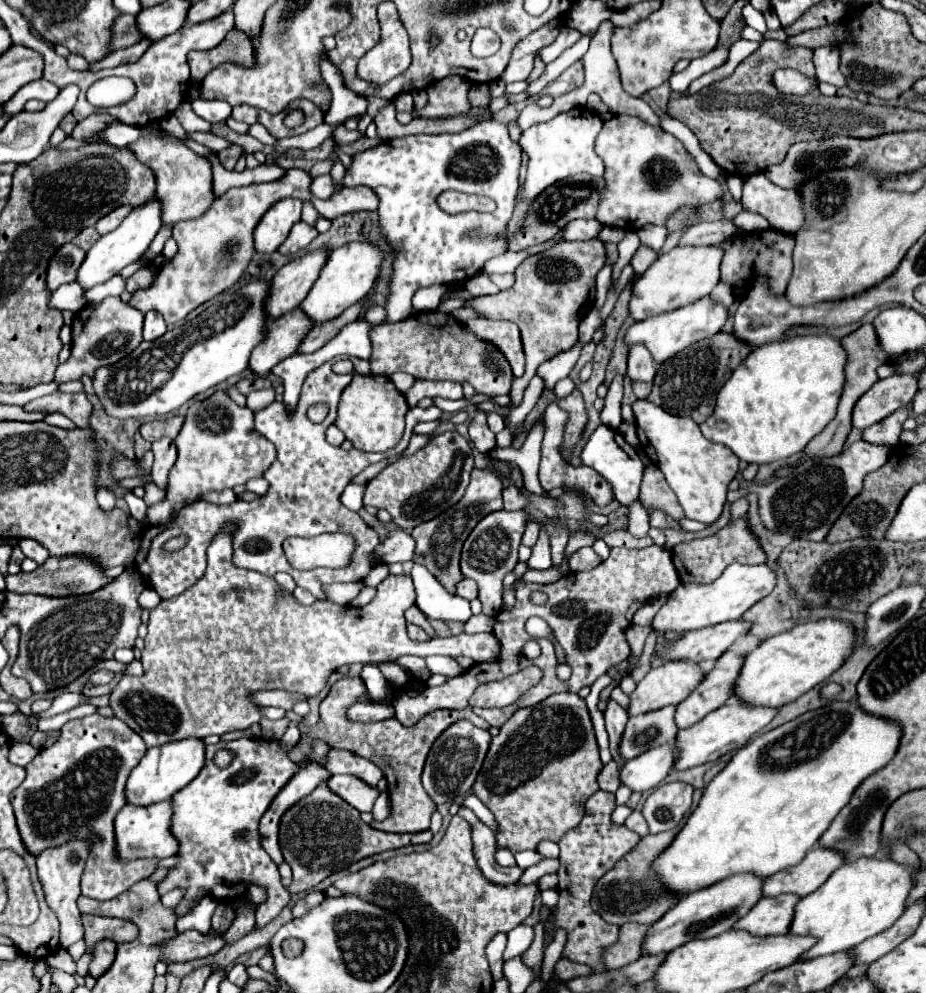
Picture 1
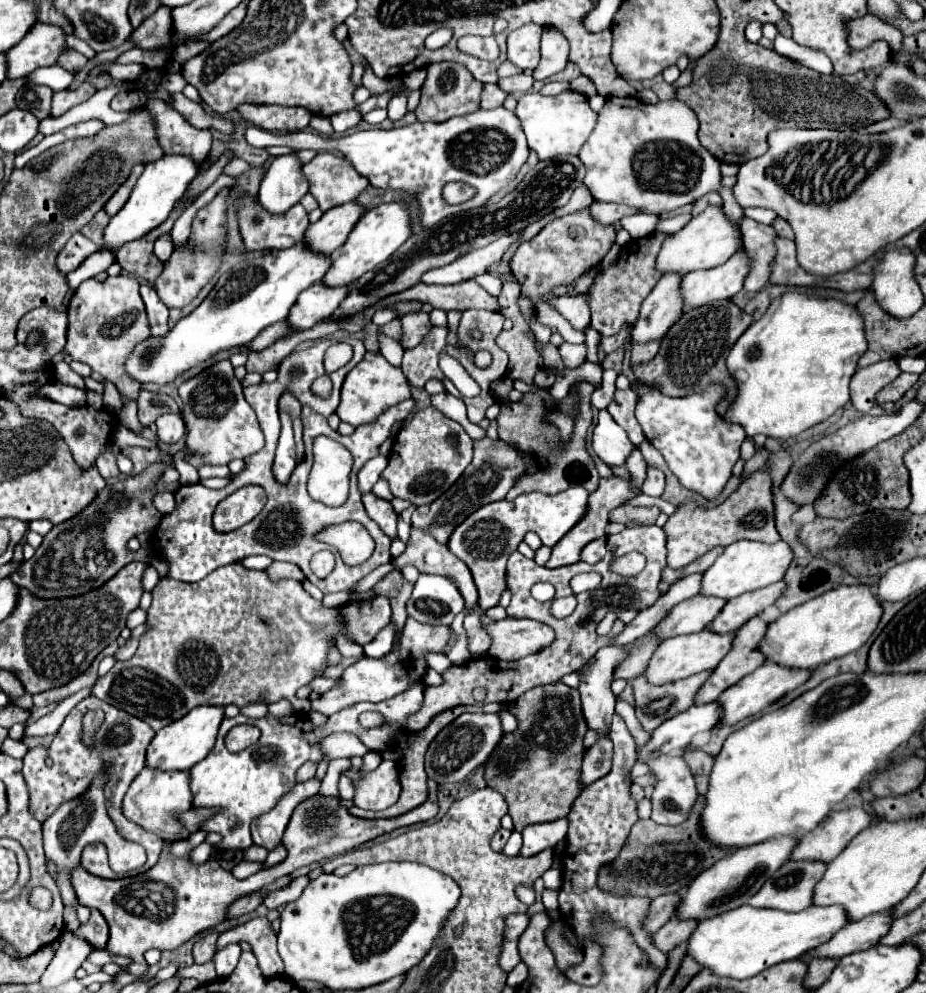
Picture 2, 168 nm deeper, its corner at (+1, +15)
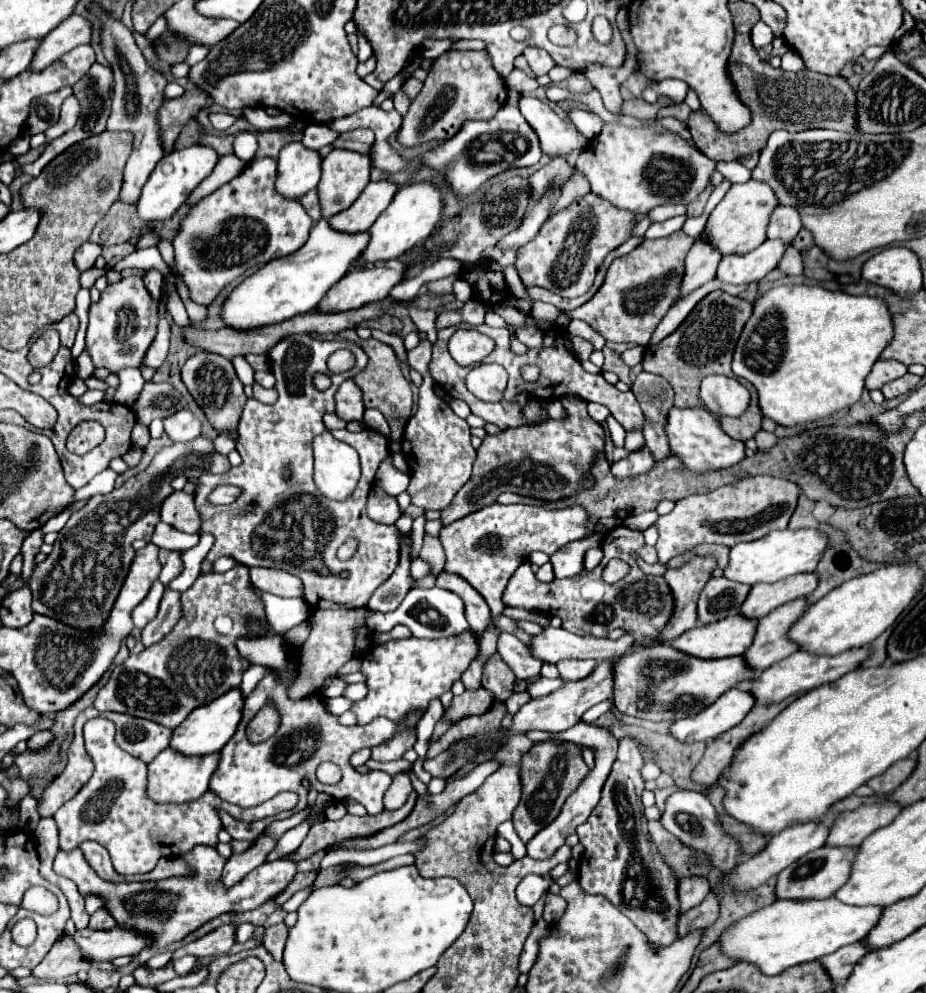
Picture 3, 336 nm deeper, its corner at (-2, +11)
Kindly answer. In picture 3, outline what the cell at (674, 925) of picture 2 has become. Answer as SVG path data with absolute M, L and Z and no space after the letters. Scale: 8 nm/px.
M708 893L700 905L682 913L678 921L678 933L686 935L692 929L706 929L718 919L718 913L720 913L720 901L714 893Z

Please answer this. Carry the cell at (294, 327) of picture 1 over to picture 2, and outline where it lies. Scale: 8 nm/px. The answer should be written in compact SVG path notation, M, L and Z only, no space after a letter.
M321 283L311 285L303 293L299 293L299 299L295 301L295 305L287 315L287 323L297 331L311 329L313 325L321 323L325 317L331 315L331 309L335 309L335 305L343 301L345 293L347 287L331 289Z

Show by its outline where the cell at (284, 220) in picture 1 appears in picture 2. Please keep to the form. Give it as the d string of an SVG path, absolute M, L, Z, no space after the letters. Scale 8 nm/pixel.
M295 155L275 157L265 173L259 189L259 203L271 215L281 215L301 201L309 185L301 173L301 163Z

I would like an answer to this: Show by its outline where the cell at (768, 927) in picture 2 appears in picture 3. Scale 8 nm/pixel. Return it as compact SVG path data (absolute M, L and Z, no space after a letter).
M834 897L828 899L804 899L782 901L778 899L770 907L764 907L736 923L720 935L722 951L738 961L754 963L764 975L778 975L788 967L816 961L824 955L838 951L844 945L862 941L880 921L884 907L880 905L846 905Z

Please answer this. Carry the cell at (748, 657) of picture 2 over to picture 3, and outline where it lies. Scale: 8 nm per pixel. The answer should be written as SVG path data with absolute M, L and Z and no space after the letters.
M794 599L758 621L758 633L754 637L754 643L744 653L752 669L764 671L800 649L798 643L788 639L788 631L798 621L798 617L804 615L806 609L806 599Z

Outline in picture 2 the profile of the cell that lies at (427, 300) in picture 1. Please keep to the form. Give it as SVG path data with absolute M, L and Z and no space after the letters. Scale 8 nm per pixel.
M517 235L515 237L501 237L501 241L491 243L491 245L483 247L483 249L479 249L479 251L465 253L463 257L455 259L451 265L443 265L443 267L427 271L421 277L421 281L427 283L427 285L433 285L433 283L437 283L437 285L451 285L451 283L473 279L473 277L485 273L491 263L499 261L501 255L503 255L503 251L513 241L517 241Z

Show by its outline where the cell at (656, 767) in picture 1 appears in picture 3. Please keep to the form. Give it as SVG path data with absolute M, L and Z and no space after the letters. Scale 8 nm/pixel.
M730 689L710 705L710 709L696 717L686 717L670 727L670 735L680 741L712 741L724 731L738 725L754 707L754 695L750 691Z

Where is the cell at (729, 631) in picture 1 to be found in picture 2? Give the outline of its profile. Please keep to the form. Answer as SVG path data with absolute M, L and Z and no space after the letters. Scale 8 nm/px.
M783 581L767 585L767 587L759 589L759 591L743 593L743 595L739 595L735 599L727 601L725 607L721 609L721 613L707 625L707 629L713 631L713 633L719 633L719 635L737 631L751 617L755 617L757 613L761 613L763 609L773 605L781 591L783 591Z

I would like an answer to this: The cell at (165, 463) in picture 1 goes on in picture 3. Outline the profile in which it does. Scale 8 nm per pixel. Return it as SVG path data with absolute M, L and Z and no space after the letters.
M188 409L174 413L174 417L166 417L164 427L172 441L192 441L202 431L202 423Z

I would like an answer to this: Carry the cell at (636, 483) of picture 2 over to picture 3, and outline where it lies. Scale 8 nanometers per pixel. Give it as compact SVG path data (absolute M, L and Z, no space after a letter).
M632 429L632 433L626 435L626 449L628 451L634 451L634 449L640 449L644 445L644 435L640 429Z

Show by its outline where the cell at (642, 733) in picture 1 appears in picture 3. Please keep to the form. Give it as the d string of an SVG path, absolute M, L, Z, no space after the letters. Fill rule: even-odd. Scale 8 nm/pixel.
M632 645L624 655L616 657L614 669L614 707L622 707L626 715L650 719L650 721L674 721L700 713L712 705L722 693L738 687L742 681L756 679L756 671L750 669L744 655L722 659L690 657L670 645ZM646 669L674 669L670 677L654 681Z

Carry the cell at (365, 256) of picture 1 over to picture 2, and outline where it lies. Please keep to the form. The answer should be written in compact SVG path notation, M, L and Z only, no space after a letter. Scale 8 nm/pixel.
M381 203L375 209L369 209L351 229L347 241L341 249L331 255L331 269L323 275L321 283L327 287L347 287L357 281L363 273L375 269L391 253L395 253L409 237L409 213L401 203Z

